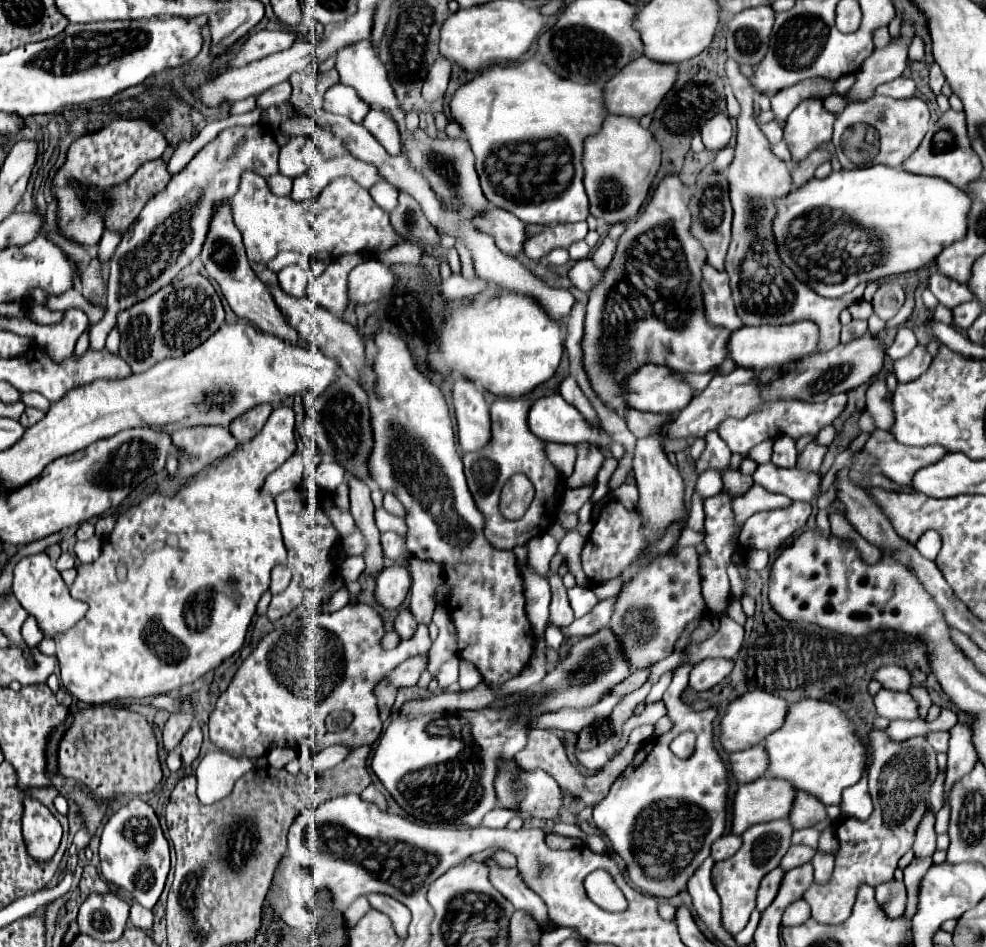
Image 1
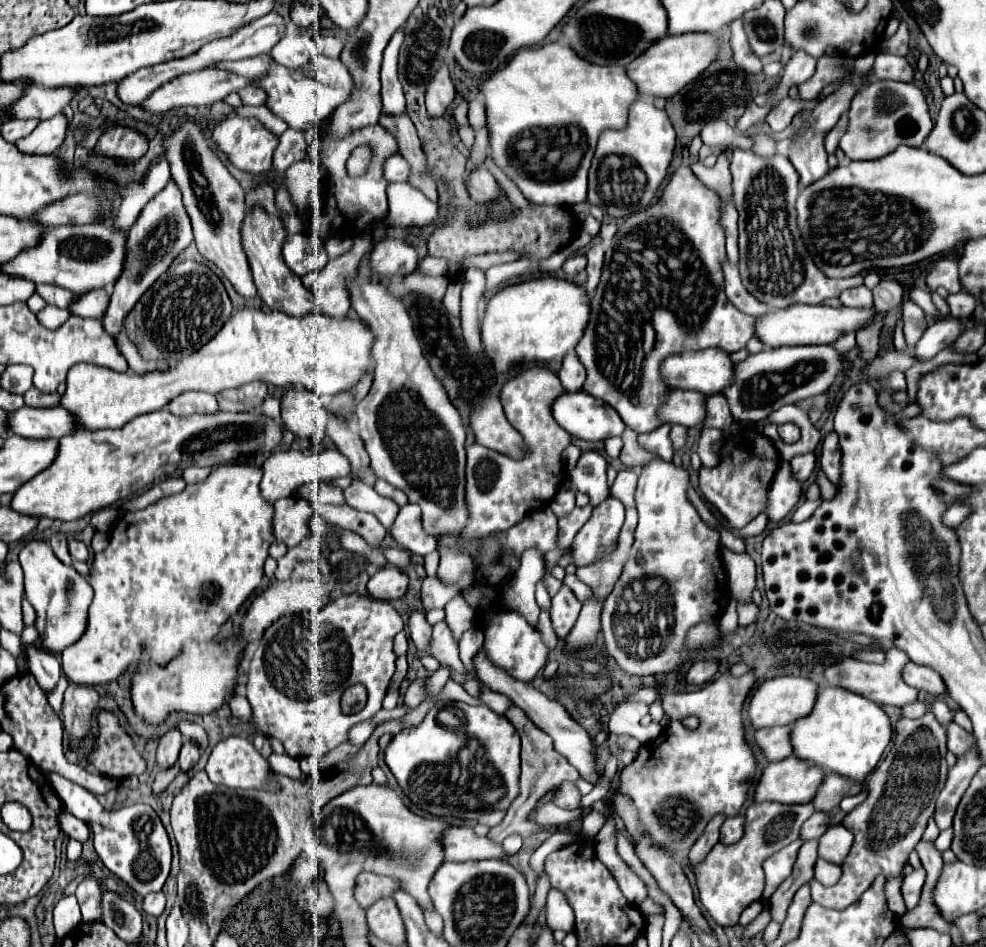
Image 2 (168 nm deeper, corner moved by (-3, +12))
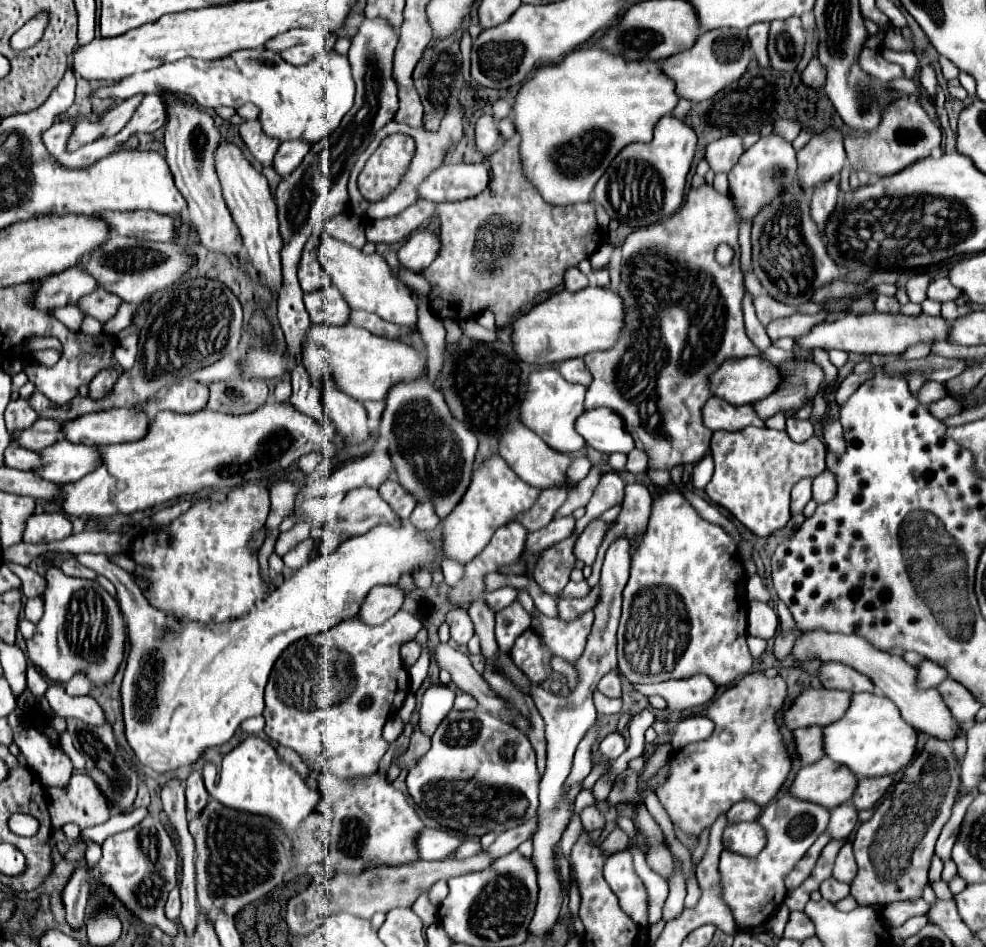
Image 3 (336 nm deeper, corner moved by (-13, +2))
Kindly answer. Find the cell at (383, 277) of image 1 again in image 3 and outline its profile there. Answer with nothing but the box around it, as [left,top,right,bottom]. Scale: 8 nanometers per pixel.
[399,229,441,273]

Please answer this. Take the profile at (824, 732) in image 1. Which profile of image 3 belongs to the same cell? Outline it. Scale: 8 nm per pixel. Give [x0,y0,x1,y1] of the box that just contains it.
[825,693,919,777]

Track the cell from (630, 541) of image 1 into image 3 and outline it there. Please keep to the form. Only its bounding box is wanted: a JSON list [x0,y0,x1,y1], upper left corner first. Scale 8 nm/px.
[575,521,609,565]

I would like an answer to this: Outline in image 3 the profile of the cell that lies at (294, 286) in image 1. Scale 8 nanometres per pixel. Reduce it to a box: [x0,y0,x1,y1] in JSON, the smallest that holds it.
[299,235,331,293]

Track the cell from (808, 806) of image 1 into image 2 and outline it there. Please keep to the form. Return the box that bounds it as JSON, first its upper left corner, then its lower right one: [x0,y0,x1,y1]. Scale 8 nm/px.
[813,775,861,813]

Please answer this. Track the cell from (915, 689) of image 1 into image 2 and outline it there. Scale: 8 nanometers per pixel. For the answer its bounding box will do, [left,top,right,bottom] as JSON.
[809,711,947,911]

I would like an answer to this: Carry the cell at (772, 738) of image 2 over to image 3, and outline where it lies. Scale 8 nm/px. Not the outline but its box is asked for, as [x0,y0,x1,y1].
[795,725,825,765]

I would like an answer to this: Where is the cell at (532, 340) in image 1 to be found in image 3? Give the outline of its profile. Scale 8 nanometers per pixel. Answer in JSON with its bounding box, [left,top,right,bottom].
[513,287,625,365]

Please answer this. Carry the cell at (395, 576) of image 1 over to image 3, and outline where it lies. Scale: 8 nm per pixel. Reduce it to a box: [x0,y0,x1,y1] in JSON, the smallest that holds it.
[357,585,405,625]

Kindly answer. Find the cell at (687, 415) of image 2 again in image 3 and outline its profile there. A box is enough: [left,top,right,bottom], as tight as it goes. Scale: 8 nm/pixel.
[703,397,765,431]

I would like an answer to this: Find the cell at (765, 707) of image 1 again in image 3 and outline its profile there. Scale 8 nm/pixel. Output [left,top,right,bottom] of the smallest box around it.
[785,689,851,729]

